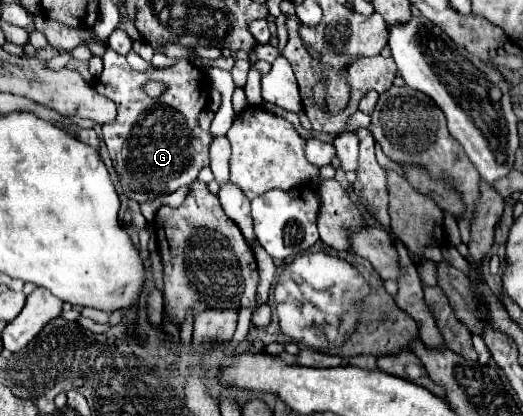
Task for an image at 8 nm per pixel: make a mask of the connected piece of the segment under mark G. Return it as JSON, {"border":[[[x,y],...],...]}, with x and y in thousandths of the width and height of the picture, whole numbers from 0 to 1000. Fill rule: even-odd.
{"border":[[[205,115],[197,154],[197,178],[178,212],[224,250],[220,288],[197,298],[197,337],[208,356],[235,466],[273,490],[373,438],[380,409],[400,399],[400,351],[407,341],[407,327],[388,317],[377,293],[400,240],[396,183],[361,144],[346,144],[327,163],[266,178],[247,159],[239,135],[212,115]],[[293,192],[315,207],[304,236],[289,236],[273,216]]]}

